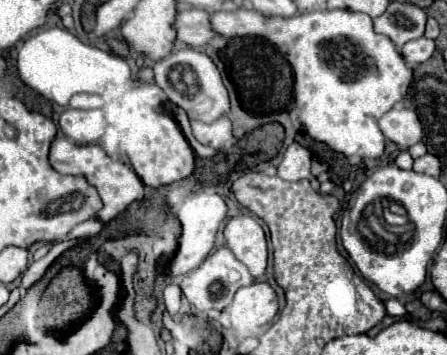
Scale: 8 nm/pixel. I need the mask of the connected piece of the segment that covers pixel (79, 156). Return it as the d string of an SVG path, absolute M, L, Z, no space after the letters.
M54 138L52 146L50 146L48 160L50 160L50 166L56 172L60 172L60 174L72 174L72 176L86 174L88 180L90 180L90 184L94 184L96 188L102 188L104 208L98 212L96 218L100 222L104 222L104 224L108 220L112 220L116 214L120 214L124 208L128 208L132 202L142 200L142 196L144 196L144 184L132 172L132 168L126 166L124 162L114 162L112 158L108 158L106 152L100 146L94 146L94 144L78 146L72 140L68 140L68 138Z

